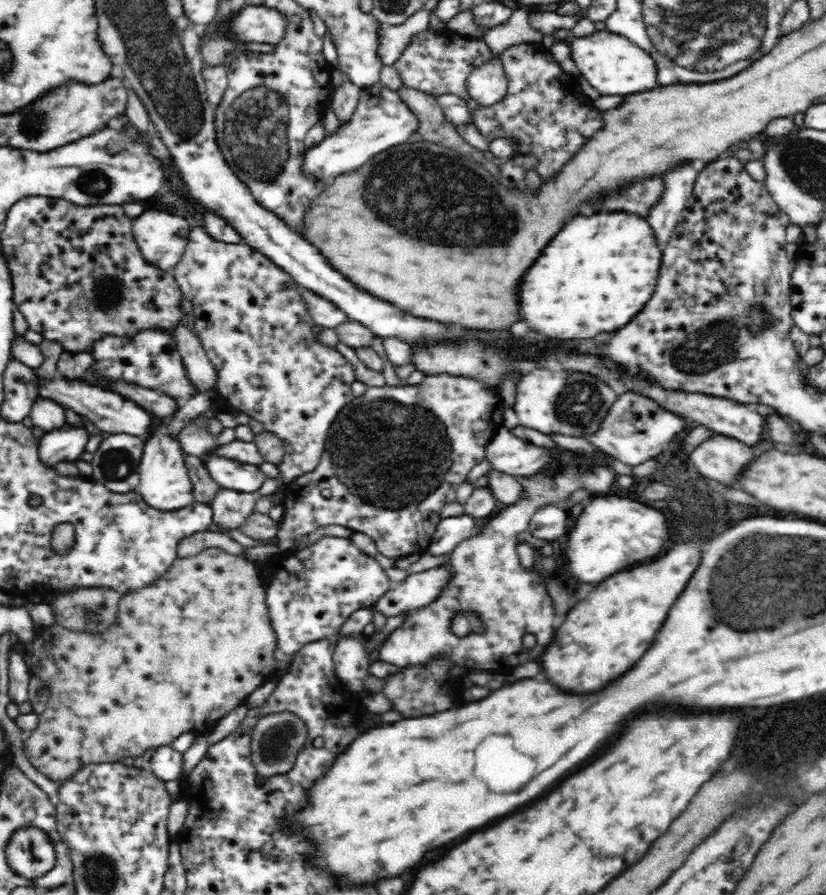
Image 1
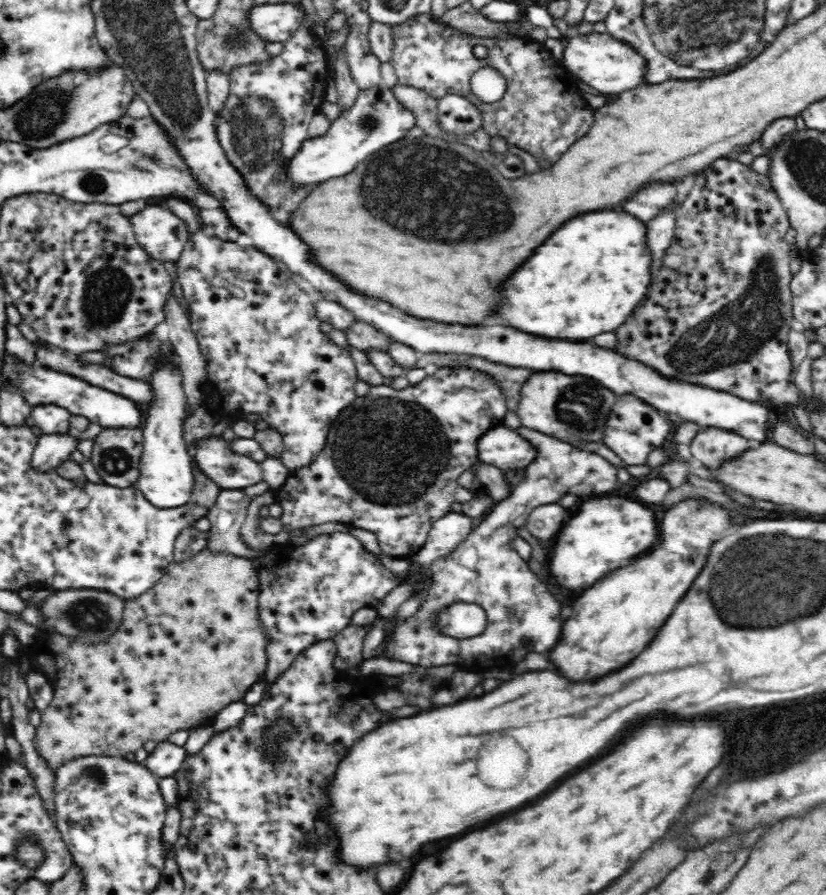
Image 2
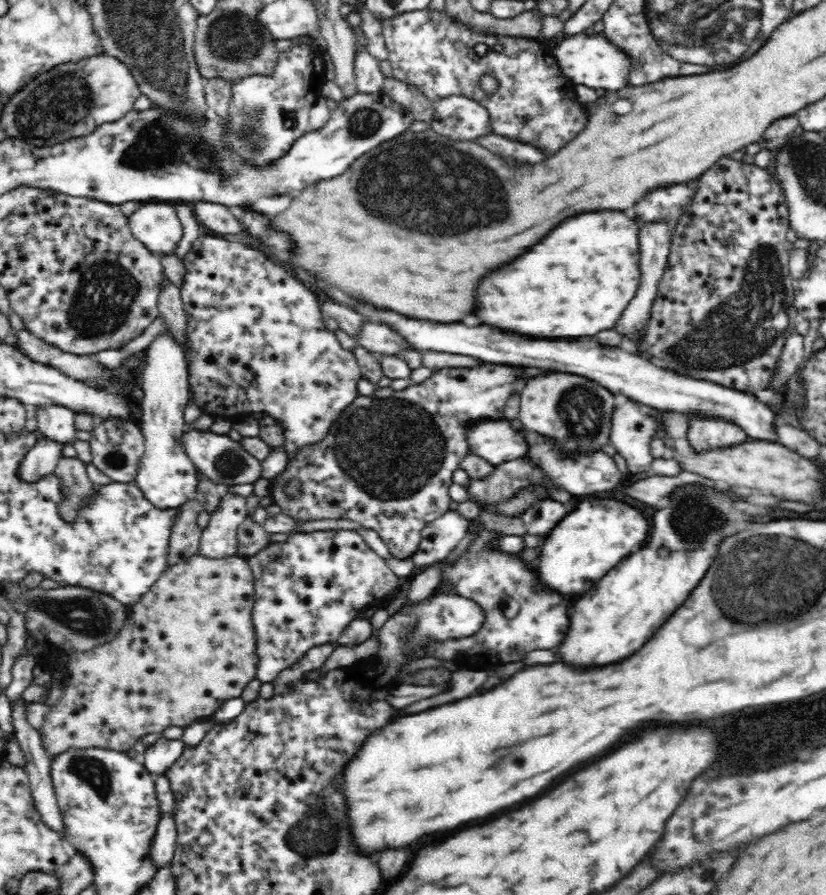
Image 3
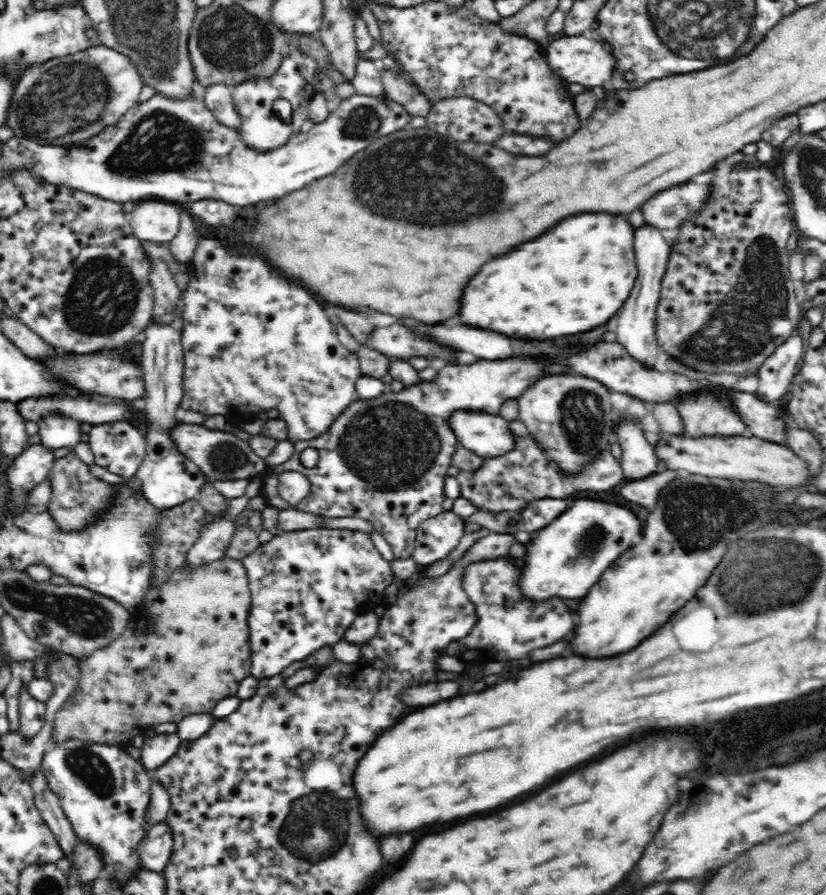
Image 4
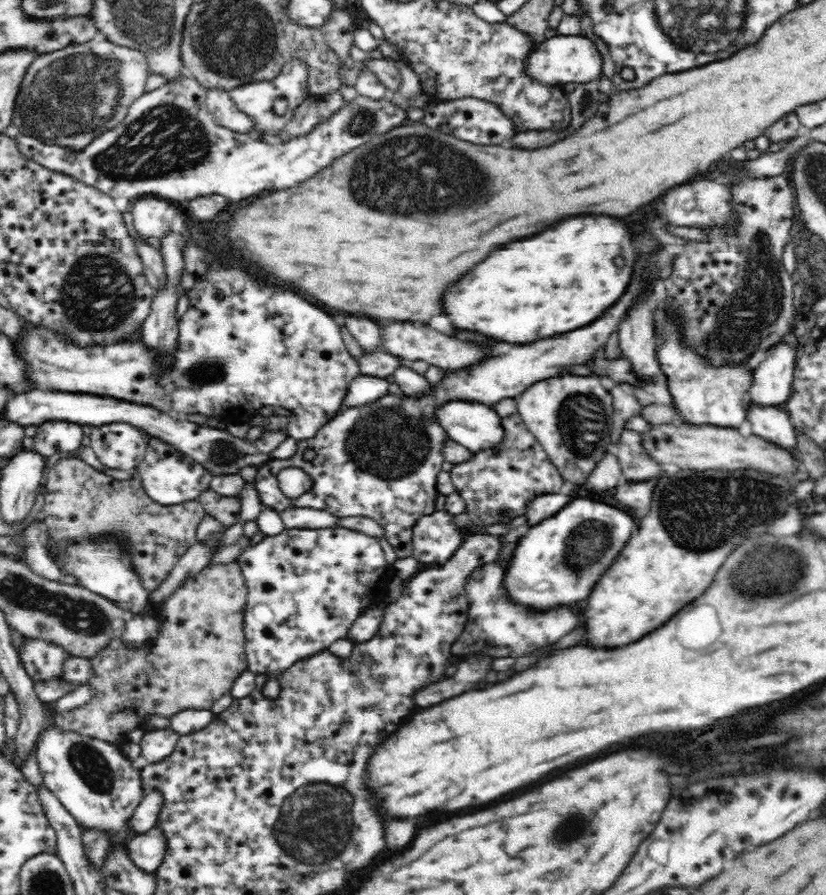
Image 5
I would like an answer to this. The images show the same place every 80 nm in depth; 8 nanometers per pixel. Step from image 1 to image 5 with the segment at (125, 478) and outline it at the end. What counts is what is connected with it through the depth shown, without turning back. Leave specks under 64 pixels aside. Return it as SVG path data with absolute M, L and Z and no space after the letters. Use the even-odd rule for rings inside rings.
M124 422L92 427L90 447L105 468L132 473L144 460L150 447L148 437L139 428Z

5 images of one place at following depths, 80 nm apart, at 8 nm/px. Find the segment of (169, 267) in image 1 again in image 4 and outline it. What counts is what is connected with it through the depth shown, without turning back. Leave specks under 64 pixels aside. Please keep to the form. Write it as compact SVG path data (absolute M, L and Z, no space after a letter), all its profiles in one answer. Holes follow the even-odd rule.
M137 202L128 215L132 232L141 241L168 246L180 228L179 205L172 202Z

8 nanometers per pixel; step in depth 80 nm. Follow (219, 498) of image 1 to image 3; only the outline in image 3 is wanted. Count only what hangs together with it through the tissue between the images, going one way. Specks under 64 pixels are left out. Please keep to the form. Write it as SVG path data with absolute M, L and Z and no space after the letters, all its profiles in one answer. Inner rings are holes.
M222 491L218 508L209 514L209 523L202 531L200 554L208 558L238 555L238 527L247 516L246 497Z

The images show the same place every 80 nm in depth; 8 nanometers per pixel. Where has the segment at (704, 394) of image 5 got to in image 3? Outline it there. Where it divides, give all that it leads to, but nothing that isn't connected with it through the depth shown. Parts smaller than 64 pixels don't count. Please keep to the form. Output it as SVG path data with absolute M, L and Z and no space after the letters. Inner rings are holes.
M700 415L686 417L689 419L687 440L698 452L726 448L736 442L743 443L749 440L748 435L744 434L736 423L728 422L726 419L708 419Z

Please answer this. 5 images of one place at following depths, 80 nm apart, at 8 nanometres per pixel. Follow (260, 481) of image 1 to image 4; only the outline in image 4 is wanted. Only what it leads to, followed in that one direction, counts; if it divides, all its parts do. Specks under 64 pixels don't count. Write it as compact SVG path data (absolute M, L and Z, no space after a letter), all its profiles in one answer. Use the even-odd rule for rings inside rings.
M181 423L171 430L173 442L184 456L187 456L212 483L217 480L251 480L260 476L266 469L264 459L256 455L248 441L240 440L227 430L208 429L202 425L189 425Z

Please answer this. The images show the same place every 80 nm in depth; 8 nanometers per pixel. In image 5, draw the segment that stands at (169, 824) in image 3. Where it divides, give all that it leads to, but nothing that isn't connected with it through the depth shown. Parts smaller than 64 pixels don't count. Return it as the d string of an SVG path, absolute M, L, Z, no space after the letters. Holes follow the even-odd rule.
M154 826L144 833L132 837L125 846L133 865L144 872L155 873L162 863L166 851L165 834Z

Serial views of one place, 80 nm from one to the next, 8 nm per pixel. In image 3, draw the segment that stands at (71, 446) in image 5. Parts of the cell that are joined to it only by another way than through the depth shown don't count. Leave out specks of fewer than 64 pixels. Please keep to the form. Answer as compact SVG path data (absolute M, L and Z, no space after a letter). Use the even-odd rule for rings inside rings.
M40 406L35 410L36 429L41 433L41 437L72 444L76 440L75 416L76 413L68 407Z

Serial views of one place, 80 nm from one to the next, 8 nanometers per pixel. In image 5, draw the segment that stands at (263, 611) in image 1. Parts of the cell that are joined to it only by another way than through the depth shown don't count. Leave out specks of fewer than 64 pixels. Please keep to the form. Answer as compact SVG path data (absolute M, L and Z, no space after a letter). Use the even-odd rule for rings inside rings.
M238 562L212 563L198 574L182 582L159 605L158 619L162 630L156 638L150 638L142 646L126 646L116 640L98 654L88 658L92 673L86 685L92 687L90 700L73 711L55 711L53 723L61 731L77 731L90 738L103 739L119 746L128 735L147 718L160 715L168 720L179 712L211 710L212 704L229 693L236 678L249 670L245 651L244 610L248 589Z

